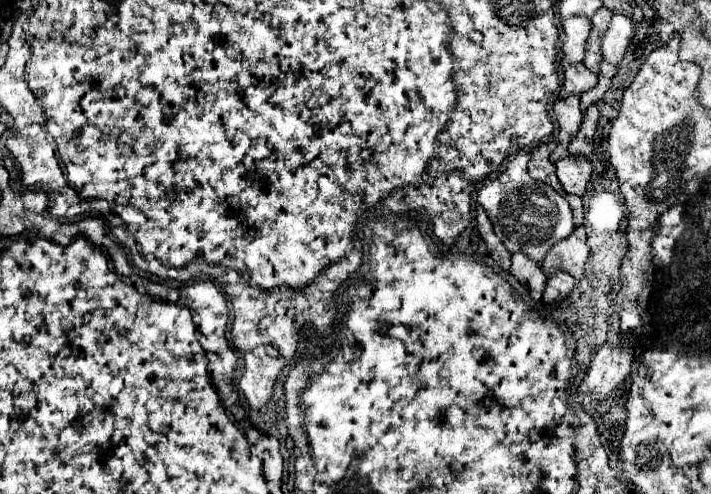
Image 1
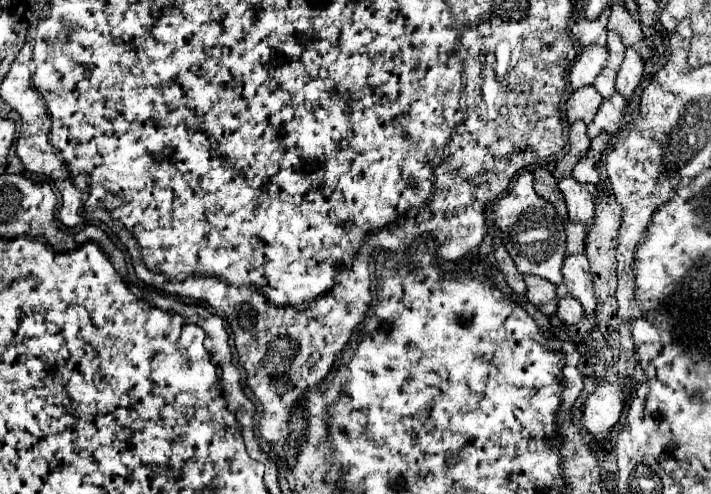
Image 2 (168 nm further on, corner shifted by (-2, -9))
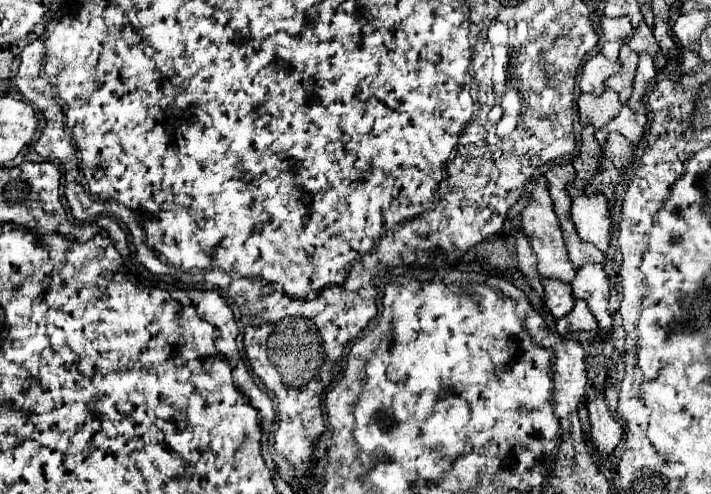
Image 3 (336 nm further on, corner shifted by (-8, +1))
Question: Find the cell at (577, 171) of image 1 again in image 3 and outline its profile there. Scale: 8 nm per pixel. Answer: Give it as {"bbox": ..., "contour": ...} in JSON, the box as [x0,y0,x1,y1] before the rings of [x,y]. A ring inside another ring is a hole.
{"bbox":[572,190,610,250],"contour":[[[582,190],[572,200],[572,220],[582,240],[592,242],[598,250],[608,248],[610,240],[610,210],[602,192],[588,194]]]}

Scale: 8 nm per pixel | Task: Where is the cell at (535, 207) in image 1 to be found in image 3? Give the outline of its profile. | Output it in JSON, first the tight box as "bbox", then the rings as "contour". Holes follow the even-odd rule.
{"bbox":[520,176,576,282],"contour":[[[538,176],[536,184],[534,184],[534,190],[532,190],[532,196],[528,198],[526,206],[520,212],[520,222],[522,222],[520,228],[528,236],[528,242],[530,242],[532,250],[538,258],[540,278],[558,278],[562,282],[572,282],[574,274],[576,274],[576,268],[572,266],[572,262],[568,258],[566,244],[564,244],[564,238],[562,238],[562,230],[560,230],[560,222],[554,214],[554,206],[552,206],[552,200],[548,196],[548,184],[546,184],[544,176]]]}

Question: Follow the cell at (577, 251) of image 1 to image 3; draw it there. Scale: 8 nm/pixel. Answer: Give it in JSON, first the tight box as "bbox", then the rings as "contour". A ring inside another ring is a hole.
{"bbox":[570,262,612,330],"contour":[[[592,262],[582,264],[570,286],[572,286],[572,296],[584,300],[590,306],[590,312],[598,320],[598,326],[602,330],[610,330],[612,328],[612,316],[608,314],[610,284],[602,264],[592,264]]]}

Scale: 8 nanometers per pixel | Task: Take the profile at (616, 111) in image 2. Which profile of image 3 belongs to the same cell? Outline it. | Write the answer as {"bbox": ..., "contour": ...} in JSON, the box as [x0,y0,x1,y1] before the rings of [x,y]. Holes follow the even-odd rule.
{"bbox":[594,104,646,146],"contour":[[[624,104],[620,108],[620,112],[606,126],[602,126],[602,128],[598,128],[594,132],[594,136],[602,144],[602,142],[606,142],[606,136],[610,132],[620,132],[620,134],[624,134],[636,146],[638,140],[644,134],[644,124],[646,124],[646,116],[644,114],[638,114],[638,112],[632,112],[628,108],[628,104]]]}

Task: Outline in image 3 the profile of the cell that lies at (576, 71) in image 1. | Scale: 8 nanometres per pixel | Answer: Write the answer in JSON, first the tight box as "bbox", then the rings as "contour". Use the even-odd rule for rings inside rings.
{"bbox":[578,88,622,128],"contour":[[[604,88],[602,94],[582,92],[578,98],[580,122],[592,124],[596,128],[604,126],[614,114],[618,114],[618,106],[622,106],[622,102],[618,100],[618,94],[614,94],[614,90],[610,88]]]}

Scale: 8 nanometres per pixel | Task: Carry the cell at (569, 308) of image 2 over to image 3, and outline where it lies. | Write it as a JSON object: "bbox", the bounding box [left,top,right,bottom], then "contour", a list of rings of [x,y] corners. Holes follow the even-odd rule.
{"bbox":[566,300,598,330],"contour":[[[576,300],[572,312],[566,316],[570,322],[570,330],[598,330],[596,318],[590,314],[588,304],[584,300]]]}

